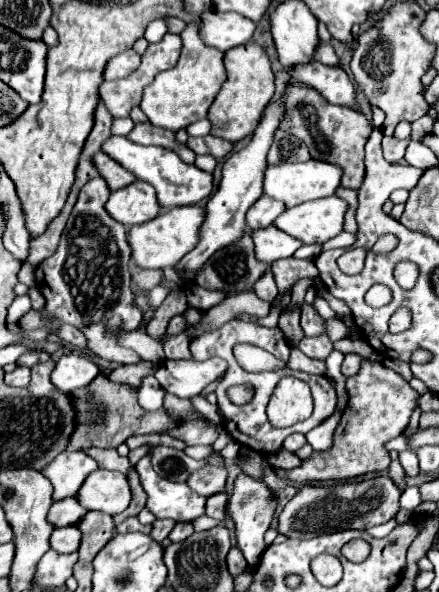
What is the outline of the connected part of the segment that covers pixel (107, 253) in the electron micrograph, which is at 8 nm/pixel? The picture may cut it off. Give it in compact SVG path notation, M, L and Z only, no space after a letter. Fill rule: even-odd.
M100 178L90 180L82 188L78 202L64 228L56 254L44 260L36 268L36 278L42 278L42 284L44 284L46 306L42 312L30 310L26 316L20 318L20 324L26 330L46 328L44 318L58 316L60 320L84 332L88 340L86 352L90 356L98 356L120 364L136 364L142 358L134 350L118 346L116 336L106 332L106 324L112 316L122 318L124 330L136 330L142 320L142 310L138 308L136 296L130 288L130 270L128 270L130 248L126 240L126 228L120 222L112 220L112 216L108 216L104 208L104 204L108 202L108 196L110 196L108 184L104 184L104 180Z

